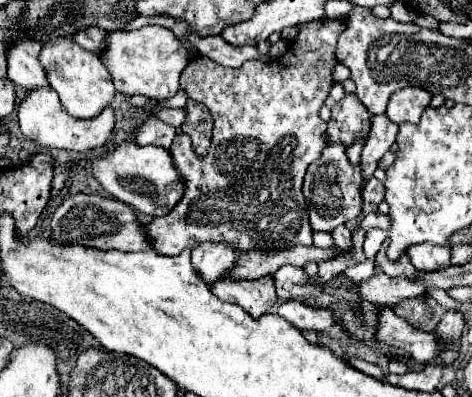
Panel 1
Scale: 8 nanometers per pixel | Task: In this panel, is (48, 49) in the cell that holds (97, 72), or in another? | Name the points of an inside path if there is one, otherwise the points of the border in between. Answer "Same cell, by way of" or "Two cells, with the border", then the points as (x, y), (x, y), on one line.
Same cell, by way of (80, 74)

